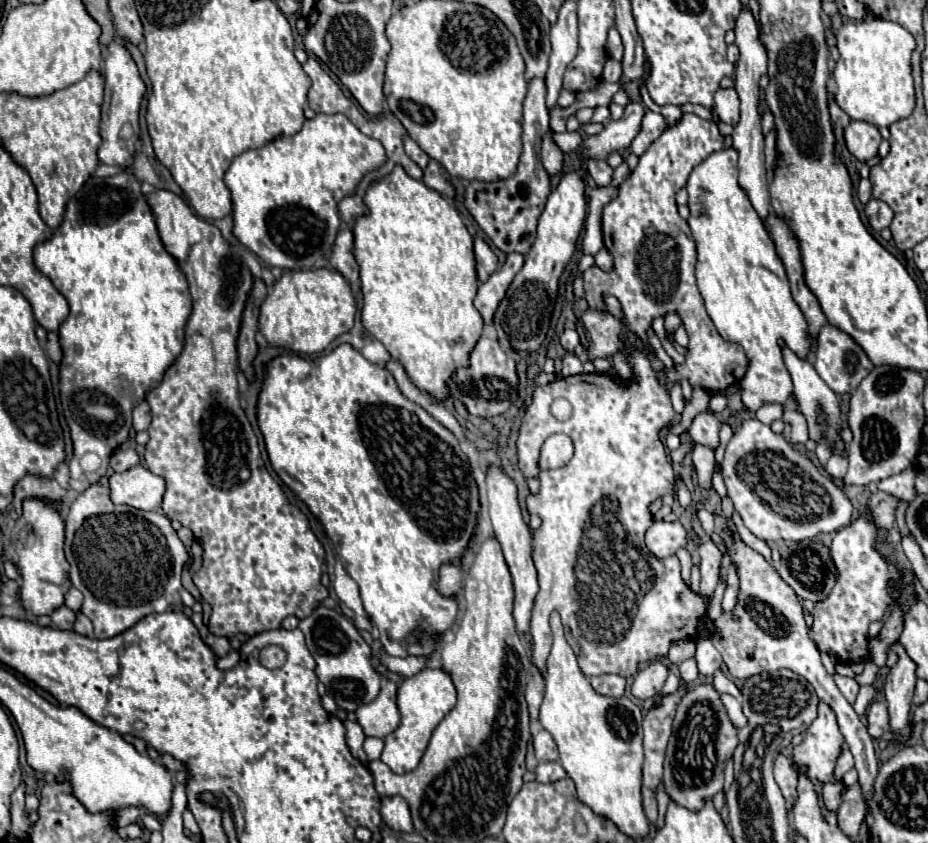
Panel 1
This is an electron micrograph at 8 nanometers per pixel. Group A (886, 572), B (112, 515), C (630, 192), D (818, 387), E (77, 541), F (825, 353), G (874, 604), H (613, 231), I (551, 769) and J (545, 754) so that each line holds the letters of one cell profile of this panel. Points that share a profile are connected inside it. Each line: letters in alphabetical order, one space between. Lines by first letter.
A G
B E
C H
D
F
I
J

